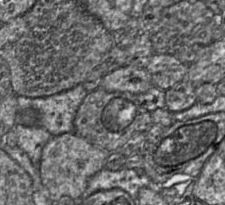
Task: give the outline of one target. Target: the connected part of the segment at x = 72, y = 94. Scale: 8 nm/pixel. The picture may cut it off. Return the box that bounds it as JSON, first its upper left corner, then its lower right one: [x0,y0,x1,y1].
[17,84,88,136]

